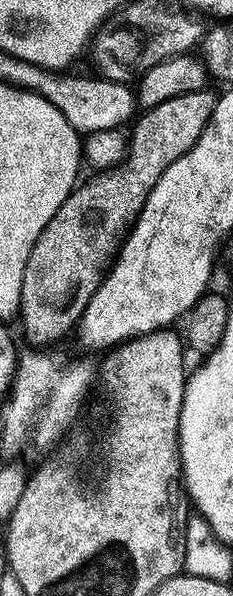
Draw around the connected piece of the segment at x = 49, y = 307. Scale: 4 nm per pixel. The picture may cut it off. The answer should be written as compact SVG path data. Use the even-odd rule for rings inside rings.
M204 88L185 95L174 96L157 104L156 107L144 109L134 119L135 131L129 134L129 145L125 161L111 169L100 170L88 182L80 181L71 195L57 208L53 220L45 224L41 236L37 236L37 244L33 244L33 252L29 252L29 260L25 264L26 284L21 288L21 304L18 321L23 322L23 334L30 345L35 348L51 348L67 333L74 331L79 325L79 318L85 312L93 292L102 284L105 271L114 259L129 227L138 218L151 187L161 180L165 168L173 164L173 160L181 160L193 144L201 136L205 124L213 116L213 108L217 101L216 91Z

